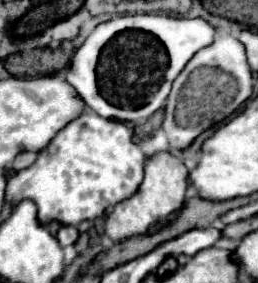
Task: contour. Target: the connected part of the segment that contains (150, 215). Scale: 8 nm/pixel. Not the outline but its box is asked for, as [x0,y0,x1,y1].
[105,151,189,243]

